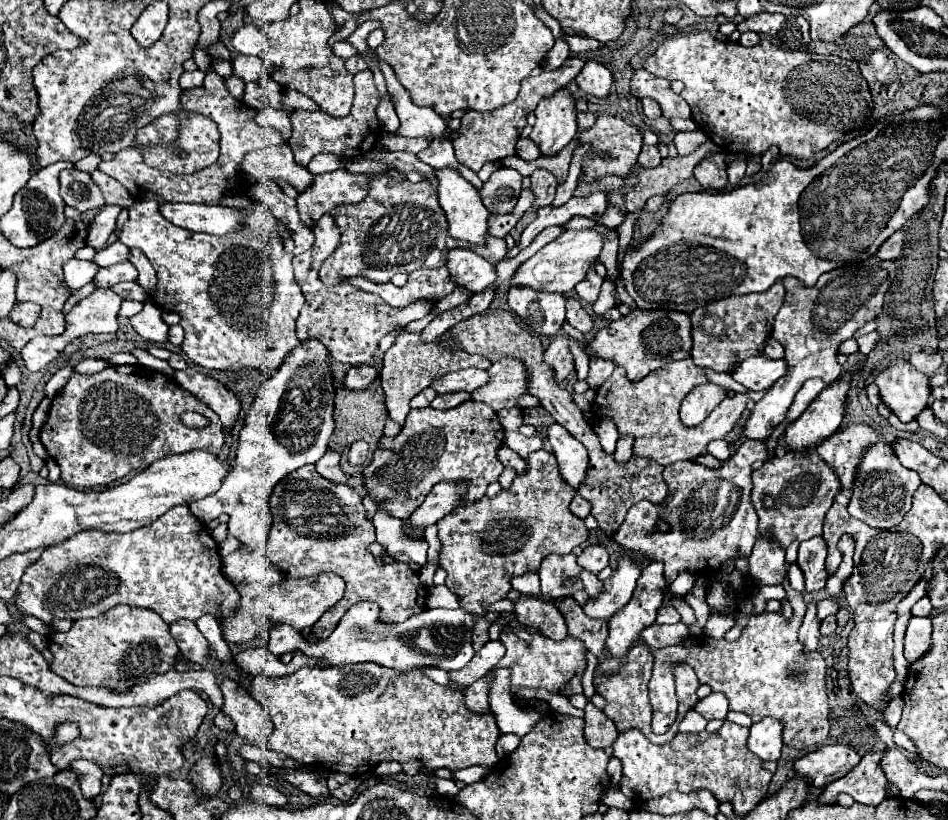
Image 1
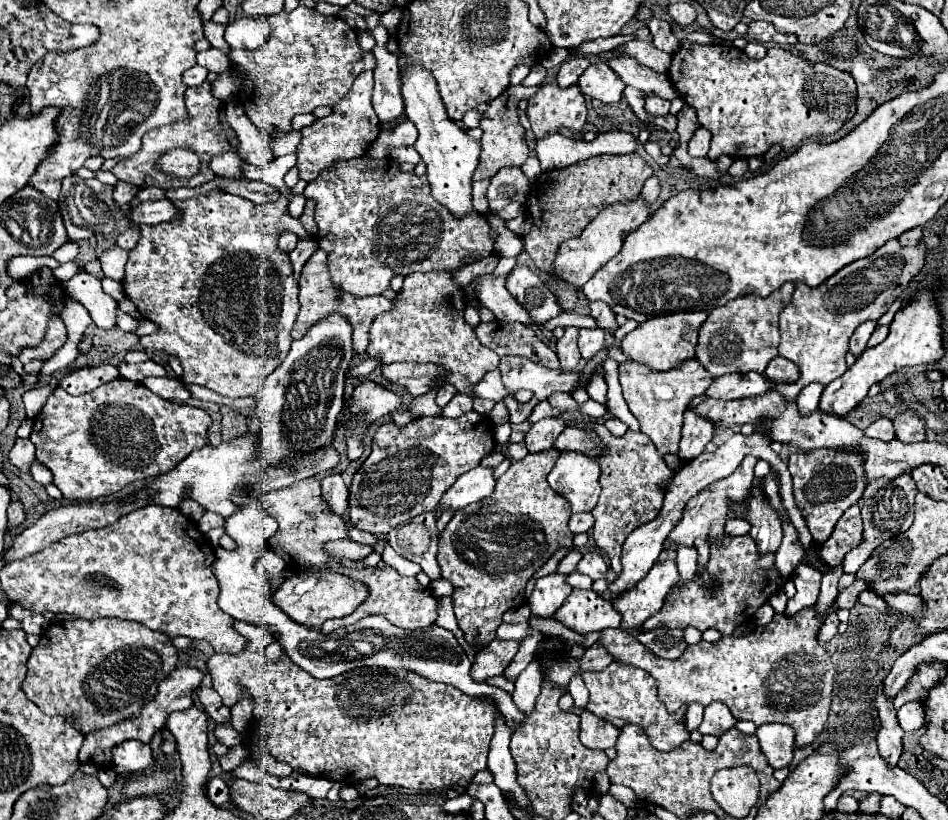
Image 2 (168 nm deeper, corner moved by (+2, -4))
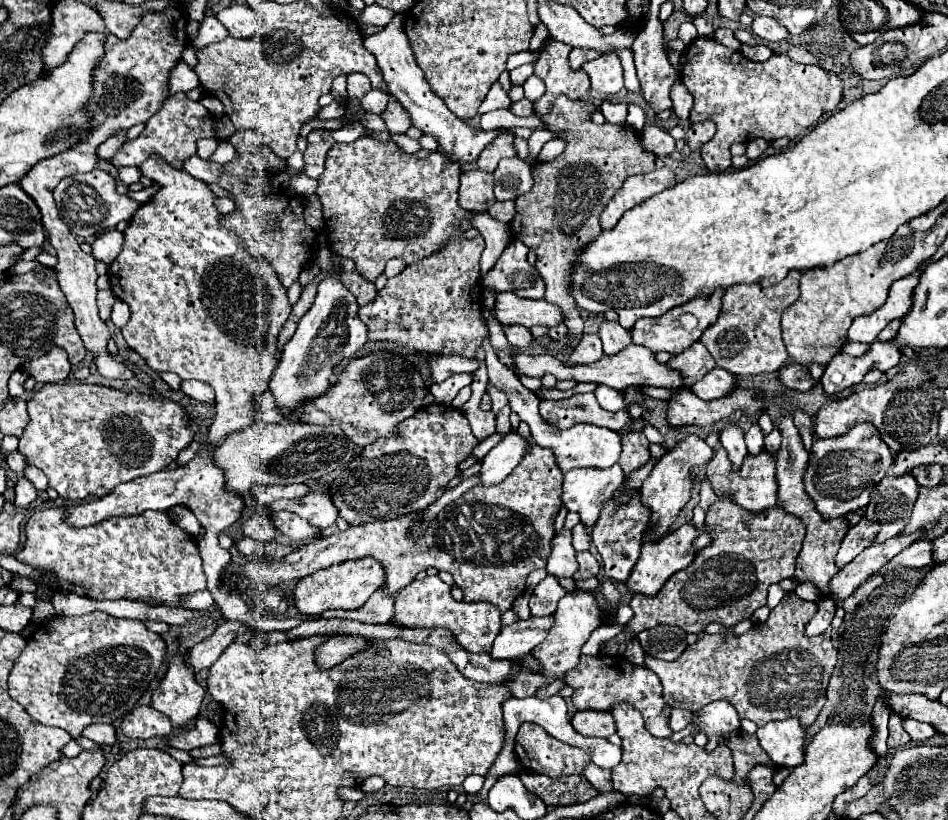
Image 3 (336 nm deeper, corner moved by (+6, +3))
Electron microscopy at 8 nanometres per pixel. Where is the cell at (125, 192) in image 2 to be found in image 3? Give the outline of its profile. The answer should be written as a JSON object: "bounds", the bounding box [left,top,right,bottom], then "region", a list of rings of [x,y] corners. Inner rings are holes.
{"bounds":[118,166,142,186],"region":[[[128,166],[128,168],[118,168],[118,176],[120,176],[120,180],[122,180],[126,186],[136,184],[136,182],[140,182],[140,178],[142,178],[140,170],[138,170],[138,168],[134,168],[134,166]]]}

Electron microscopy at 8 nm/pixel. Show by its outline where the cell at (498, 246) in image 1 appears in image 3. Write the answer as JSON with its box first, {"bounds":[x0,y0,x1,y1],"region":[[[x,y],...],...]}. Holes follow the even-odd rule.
{"bounds":[316,134,470,282],"region":[[[362,134],[354,142],[336,142],[326,158],[326,168],[318,178],[316,196],[322,202],[322,214],[328,228],[328,242],[334,254],[350,258],[362,278],[374,282],[388,260],[400,258],[406,264],[414,264],[422,258],[438,254],[446,242],[460,240],[470,230],[470,210],[458,206],[458,178],[460,166],[446,160],[440,152],[432,152],[418,160],[414,154],[406,154],[396,142],[378,144]]]}

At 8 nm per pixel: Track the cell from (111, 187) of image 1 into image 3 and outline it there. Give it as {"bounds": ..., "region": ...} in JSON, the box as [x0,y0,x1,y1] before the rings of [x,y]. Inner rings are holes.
{"bounds":[24,346,72,384],"region":[[[54,346],[42,358],[26,362],[24,370],[28,370],[28,374],[36,378],[36,382],[50,384],[50,382],[62,382],[64,378],[68,378],[72,364],[68,362],[66,352],[60,346]]]}

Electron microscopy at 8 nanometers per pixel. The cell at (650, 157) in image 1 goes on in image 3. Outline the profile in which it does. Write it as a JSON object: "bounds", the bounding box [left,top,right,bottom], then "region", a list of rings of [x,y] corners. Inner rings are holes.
{"bounds":[640,126,674,157],"region":[[[644,126],[644,130],[640,132],[640,142],[657,157],[668,156],[674,152],[674,138],[658,126]]]}

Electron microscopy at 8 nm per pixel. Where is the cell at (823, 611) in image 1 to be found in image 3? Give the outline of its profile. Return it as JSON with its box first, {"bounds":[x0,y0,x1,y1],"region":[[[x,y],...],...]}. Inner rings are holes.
{"bounds":[868,540,932,580],"region":[[[918,540],[914,542],[914,546],[908,546],[906,550],[902,550],[902,554],[896,554],[894,560],[890,560],[886,566],[882,566],[882,570],[874,572],[868,580],[872,580],[874,576],[888,576],[896,566],[914,566],[914,568],[924,568],[932,564],[932,546],[926,540]]]}

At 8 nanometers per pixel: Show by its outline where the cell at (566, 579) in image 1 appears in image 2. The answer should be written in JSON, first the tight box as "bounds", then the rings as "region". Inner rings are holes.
{"bounds":[528,573,572,619],"region":[[[552,573],[552,575],[540,577],[536,581],[534,593],[528,599],[532,615],[542,617],[542,619],[552,619],[570,593],[572,589],[570,585],[566,585],[566,575]]]}

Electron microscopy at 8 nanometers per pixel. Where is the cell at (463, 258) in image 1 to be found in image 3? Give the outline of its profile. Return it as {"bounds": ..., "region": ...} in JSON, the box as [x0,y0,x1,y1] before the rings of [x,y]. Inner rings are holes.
{"bounds":[494,292,562,328],"region":[[[498,292],[494,304],[494,316],[500,324],[524,324],[532,328],[536,324],[556,326],[562,322],[562,312],[558,306],[546,300],[528,300],[520,298],[514,292]]]}

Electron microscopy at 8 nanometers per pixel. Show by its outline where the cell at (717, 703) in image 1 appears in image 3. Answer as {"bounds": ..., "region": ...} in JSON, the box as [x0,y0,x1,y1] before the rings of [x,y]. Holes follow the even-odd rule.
{"bounds":[694,700,740,750],"region":[[[718,700],[718,702],[710,702],[702,710],[698,710],[694,714],[694,724],[708,736],[708,744],[705,748],[712,750],[720,744],[724,734],[740,728],[740,718],[732,704]]]}

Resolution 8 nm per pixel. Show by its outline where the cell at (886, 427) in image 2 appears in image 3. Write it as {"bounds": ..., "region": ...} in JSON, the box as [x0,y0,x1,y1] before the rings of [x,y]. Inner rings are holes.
{"bounds":[804,422,892,520],"region":[[[870,422],[854,426],[854,430],[842,434],[842,438],[822,438],[820,456],[816,452],[818,442],[810,452],[808,470],[804,474],[804,490],[814,500],[816,510],[822,518],[832,520],[840,518],[852,510],[860,510],[870,502],[870,492],[876,482],[886,476],[886,470],[892,464],[892,452],[882,442],[878,428]]]}

